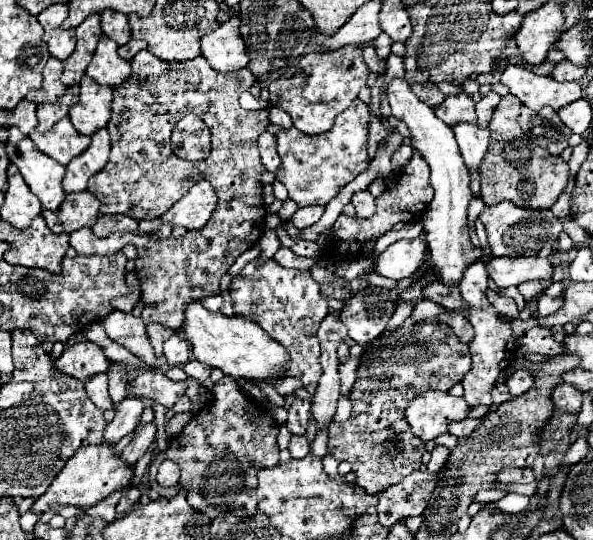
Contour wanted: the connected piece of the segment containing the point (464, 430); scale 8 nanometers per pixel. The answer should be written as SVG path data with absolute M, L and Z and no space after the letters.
M466 417L466 419L462 419L462 421L454 421L452 425L448 425L448 433L454 435L454 437L468 437L478 423L480 423L478 419Z

